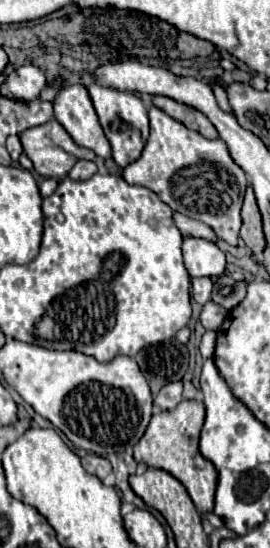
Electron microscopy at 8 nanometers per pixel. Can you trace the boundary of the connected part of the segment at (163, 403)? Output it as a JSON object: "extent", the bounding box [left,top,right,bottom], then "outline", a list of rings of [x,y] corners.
{"extent":[155,382,183,410],"outline":[[[171,382],[163,386],[161,392],[155,396],[155,404],[161,410],[175,410],[175,406],[181,402],[181,390],[183,390],[181,382]]]}

